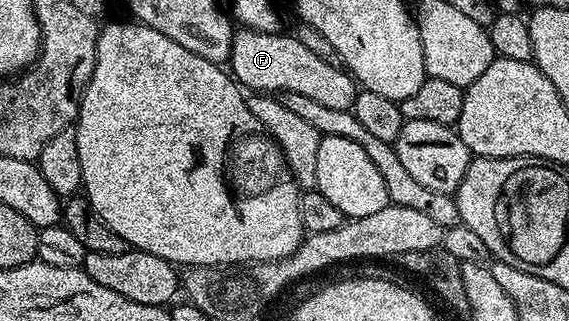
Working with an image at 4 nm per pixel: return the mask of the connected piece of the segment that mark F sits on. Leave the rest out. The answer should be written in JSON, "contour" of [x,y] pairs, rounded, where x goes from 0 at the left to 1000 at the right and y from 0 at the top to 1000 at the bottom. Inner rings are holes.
{"contour":[[[431,87],[413,90],[401,218],[420,271],[434,283],[524,287],[527,299],[541,299],[541,312],[569,324],[569,336],[615,343],[631,287],[620,240],[606,215],[583,212],[583,199],[561,187],[550,162],[534,150],[534,137],[527,137],[515,103],[473,106]]]}

